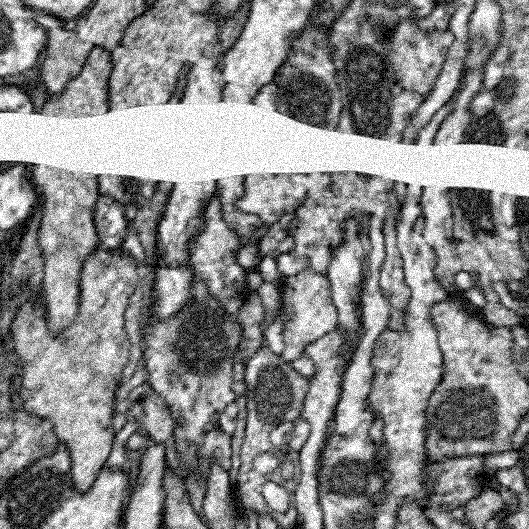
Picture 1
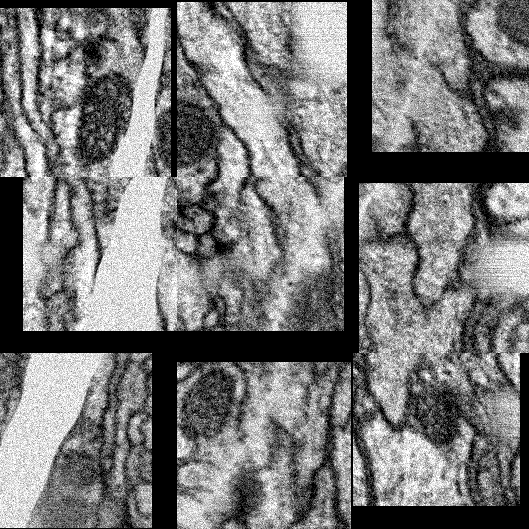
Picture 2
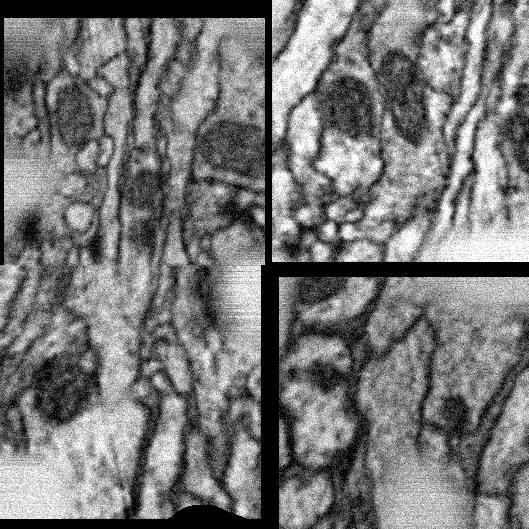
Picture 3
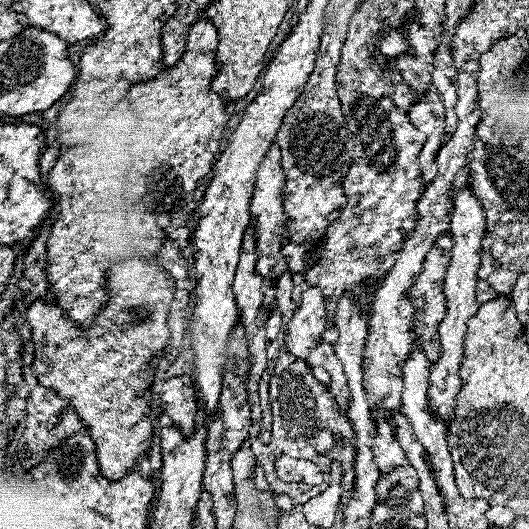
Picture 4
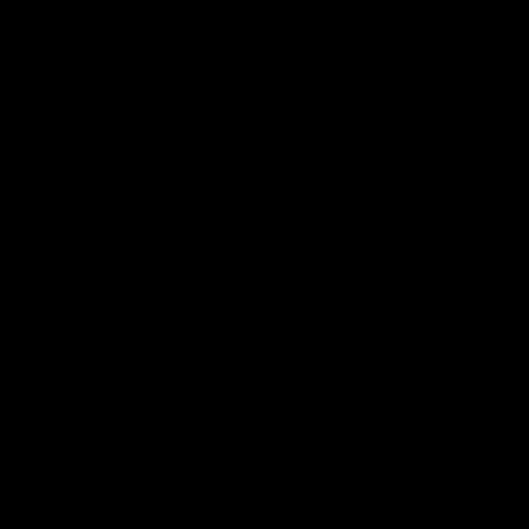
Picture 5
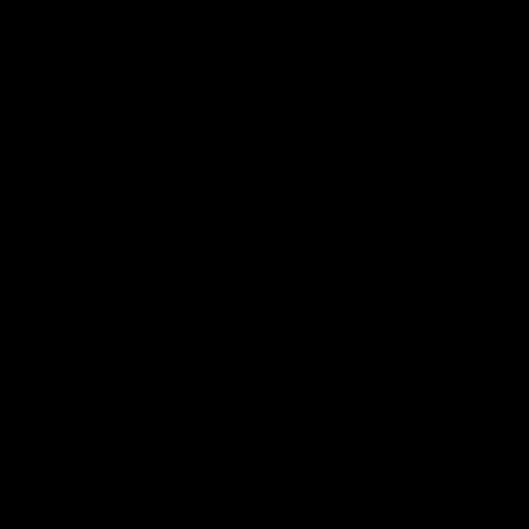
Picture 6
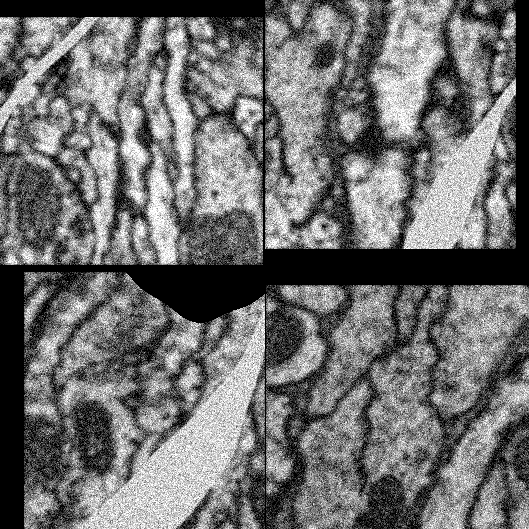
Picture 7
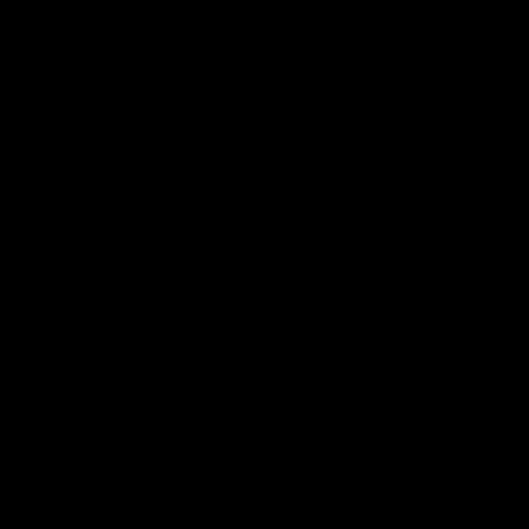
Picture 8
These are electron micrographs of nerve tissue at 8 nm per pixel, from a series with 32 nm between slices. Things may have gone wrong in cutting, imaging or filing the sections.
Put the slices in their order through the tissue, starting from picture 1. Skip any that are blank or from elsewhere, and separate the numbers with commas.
1, 3, 2, 4, 7

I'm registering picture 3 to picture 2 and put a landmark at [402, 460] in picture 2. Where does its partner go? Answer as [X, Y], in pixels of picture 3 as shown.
[102, 442]

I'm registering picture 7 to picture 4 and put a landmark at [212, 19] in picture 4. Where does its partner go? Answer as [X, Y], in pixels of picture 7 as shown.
[434, 336]

